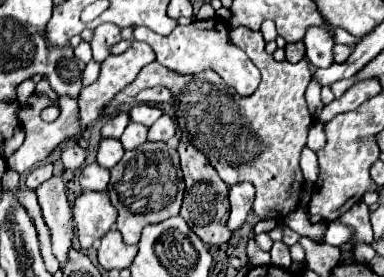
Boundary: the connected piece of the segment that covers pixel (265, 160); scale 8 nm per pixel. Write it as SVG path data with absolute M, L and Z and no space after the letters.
M235 27L231 31L231 39L235 45L239 45L249 55L253 65L261 71L261 83L253 95L247 95L247 97L237 95L235 89L225 87L223 79L219 75L215 75L213 71L203 71L199 75L179 75L179 73L167 71L157 61L145 65L139 71L137 79L129 87L125 87L125 91L121 95L135 97L139 91L149 89L149 87L167 87L175 99L177 123L181 127L185 141L193 143L209 159L209 163L217 169L219 177L229 187L233 187L237 183L245 183L245 181L255 185L257 195L255 195L255 203L253 203L253 213L259 219L281 221L299 207L299 197L301 197L299 195L301 191L293 191L293 185L303 185L299 157L307 145L307 133L313 125L313 117L311 117L307 101L305 101L305 92L311 81L311 67L309 67L307 59L301 59L295 65L289 61L281 61L281 63L275 61L273 55L265 53L265 39L263 39L261 31L249 31L247 27Z

